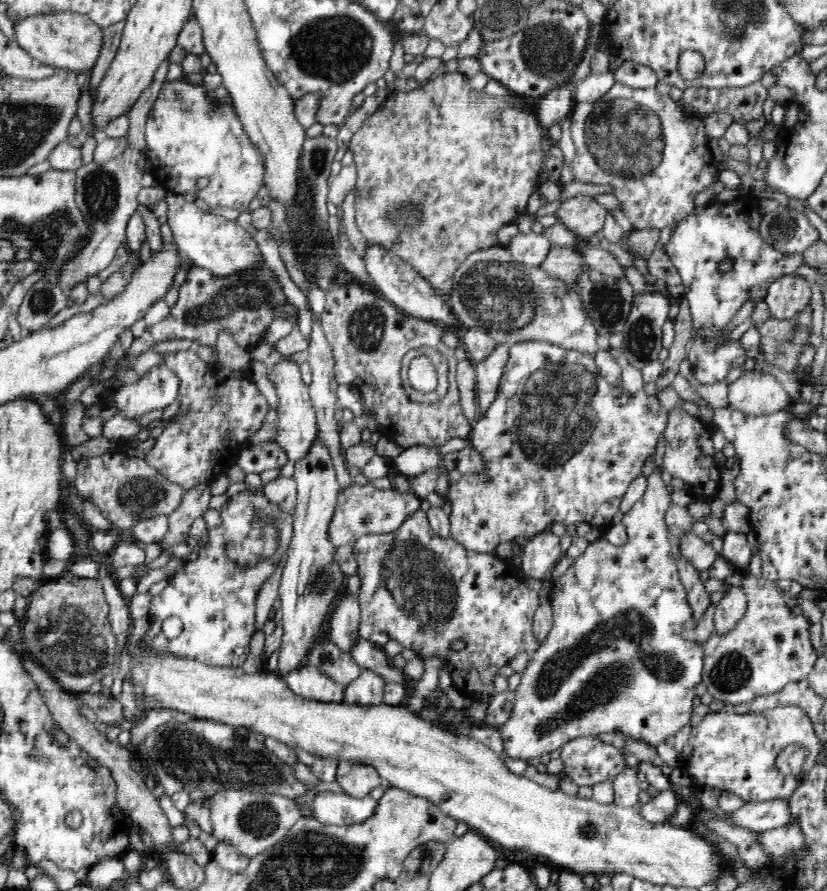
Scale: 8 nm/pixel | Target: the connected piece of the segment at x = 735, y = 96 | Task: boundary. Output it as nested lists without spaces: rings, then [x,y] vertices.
[[[754,82],[754,84],[745,88],[686,88],[683,95],[684,104],[692,105],[696,112],[703,117],[713,113],[730,114],[733,121],[749,131],[750,137],[760,134],[765,126],[770,124],[763,114],[764,102],[767,98],[769,98],[768,90],[762,86],[761,82]]]

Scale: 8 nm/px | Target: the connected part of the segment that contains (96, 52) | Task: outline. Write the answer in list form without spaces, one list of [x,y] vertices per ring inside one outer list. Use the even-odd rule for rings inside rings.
[[[58,12],[48,14],[48,16],[32,16],[32,18],[18,22],[13,29],[18,46],[26,50],[32,58],[39,60],[44,65],[54,66],[56,69],[66,69],[69,73],[74,74],[84,74],[86,70],[94,69],[104,46],[104,29],[92,22],[91,18],[80,16],[80,13]]]

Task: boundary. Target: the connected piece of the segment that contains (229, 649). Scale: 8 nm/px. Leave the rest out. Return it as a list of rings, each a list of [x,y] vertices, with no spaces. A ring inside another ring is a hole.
[[[244,490],[243,492],[232,495],[228,499],[226,505],[223,506],[222,510],[220,511],[220,518],[222,518],[222,523],[220,526],[207,529],[205,534],[206,544],[198,552],[198,558],[188,561],[185,566],[180,568],[180,570],[176,570],[173,576],[170,577],[168,586],[162,590],[161,594],[158,594],[158,596],[154,596],[152,598],[152,604],[150,604],[150,611],[148,612],[148,616],[151,619],[152,624],[150,624],[150,630],[146,632],[146,635],[148,635],[149,640],[153,640],[157,646],[167,648],[168,651],[174,651],[174,653],[178,653],[179,655],[182,655],[182,657],[198,659],[200,662],[210,663],[212,666],[240,667],[242,664],[244,664],[246,658],[248,658],[250,640],[255,633],[254,623],[256,616],[256,597],[258,592],[266,580],[268,580],[268,578],[274,574],[281,560],[287,558],[289,539],[292,538],[293,515],[286,513],[286,511],[282,511],[278,505],[268,501],[268,499],[264,497],[263,492],[254,493],[254,491]],[[174,616],[178,617],[182,621],[184,629],[179,636],[172,638],[172,640],[168,640],[163,634],[162,623],[167,618],[172,618]]]

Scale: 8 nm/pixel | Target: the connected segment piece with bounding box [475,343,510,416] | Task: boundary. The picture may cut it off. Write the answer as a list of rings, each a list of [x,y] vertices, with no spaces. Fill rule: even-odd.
[[[498,343],[488,358],[475,365],[475,391],[480,410],[479,416],[496,398],[504,368],[508,363],[509,348],[510,346],[507,343]]]

